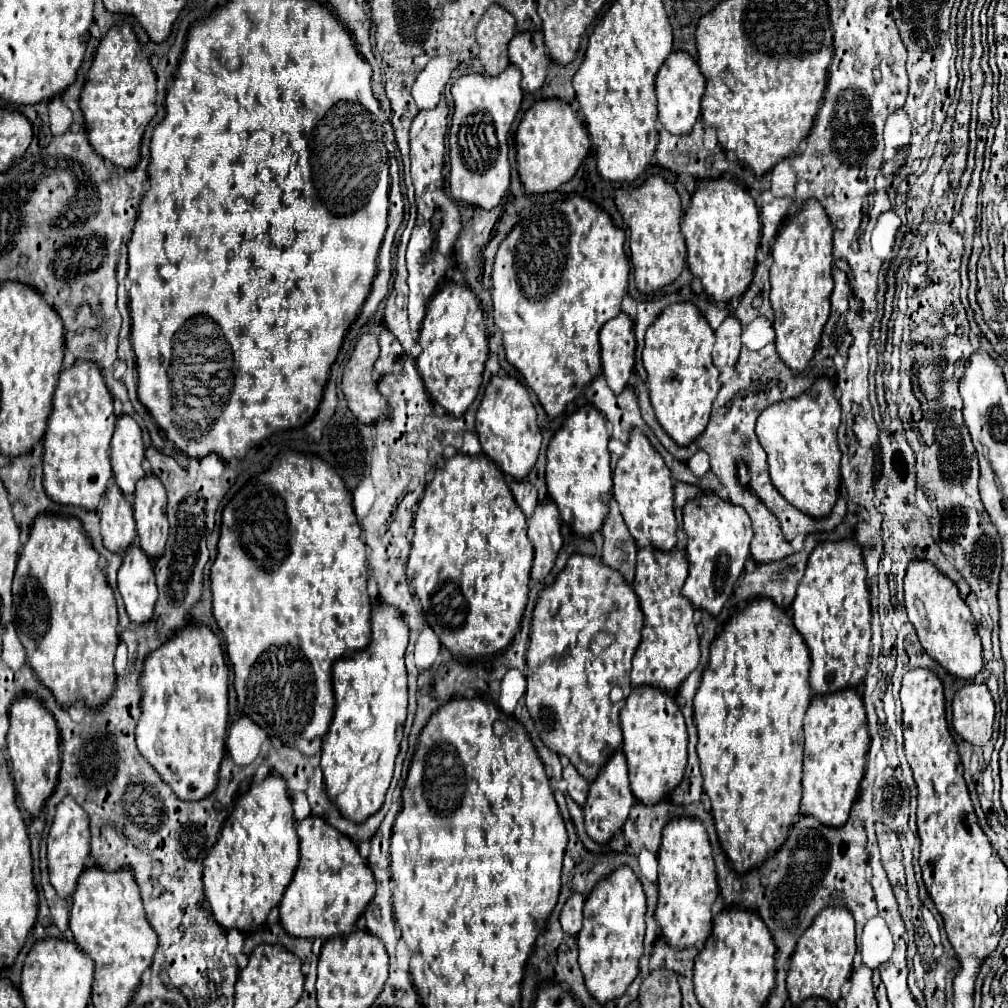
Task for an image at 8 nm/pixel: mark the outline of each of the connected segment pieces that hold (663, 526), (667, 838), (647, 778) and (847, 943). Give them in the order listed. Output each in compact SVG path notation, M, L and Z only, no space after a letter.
M632 430L628 452L618 460L614 470L614 500L620 506L624 522L640 548L654 546L658 550L676 548L676 516L674 516L674 488L668 468L662 464L662 456L646 442L640 430Z
M674 818L662 830L662 846L658 852L658 904L654 918L662 930L662 938L674 950L686 950L708 940L712 932L712 904L718 896L712 848L706 828L696 818Z
M632 690L620 712L624 744L622 752L628 760L630 790L638 802L648 806L666 800L682 782L688 764L688 734L680 708L662 690Z
M828 908L820 912L820 918L800 936L798 946L790 958L790 970L786 978L790 1002L800 1006L806 998L818 996L832 1004L838 1002L842 984L850 978L852 958L856 954L854 942L854 918L848 908Z

